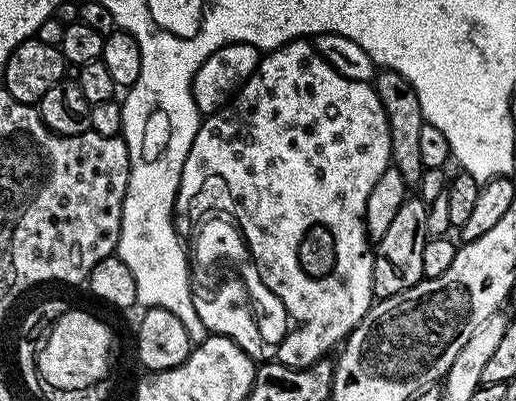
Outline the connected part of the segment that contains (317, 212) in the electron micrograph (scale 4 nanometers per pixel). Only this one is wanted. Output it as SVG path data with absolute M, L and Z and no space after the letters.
M296 40L286 42L275 50L266 51L260 57L257 68L249 76L247 83L239 88L239 93L222 110L218 110L216 114L208 114L200 121L197 136L189 148L189 156L185 156L177 202L184 211L195 210L195 214L199 214L199 210L207 210L207 206L223 206L223 210L235 210L235 214L243 218L243 226L247 226L247 238L251 238L256 257L259 258L262 278L267 288L284 301L288 316L315 324L323 322L323 348L319 348L323 360L355 331L359 321L370 312L373 305L375 256L369 252L365 200L369 200L373 184L377 184L381 172L385 172L390 165L389 124L385 120L385 108L381 108L381 100L374 85L371 82L358 82L341 76L315 51L310 41Z

